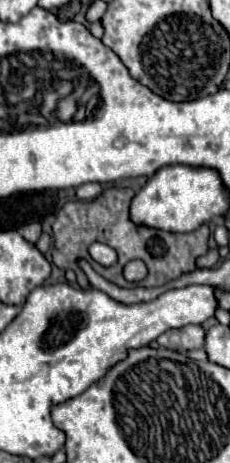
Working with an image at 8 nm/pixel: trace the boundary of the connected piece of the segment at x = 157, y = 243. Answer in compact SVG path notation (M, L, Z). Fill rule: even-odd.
M107 187L97 199L93 201L71 201L67 205L63 205L63 209L57 213L57 219L53 223L53 239L55 239L55 247L53 247L53 263L59 269L73 269L77 275L77 283L87 289L89 287L89 279L85 277L83 269L79 267L79 259L87 259L89 265L103 275L107 281L121 285L121 287L159 287L165 285L177 277L181 277L183 273L189 273L195 269L195 259L207 253L207 239L209 239L209 227L201 225L199 229L191 231L191 233L169 233L169 231L161 231L161 229L153 229L153 227L145 227L145 225L137 225L131 221L129 217L129 205L131 199L135 197L135 189L131 187ZM93 241L101 241L107 243L109 247L113 247L119 255L119 261L115 267L103 267L97 265L91 255L87 253L89 243ZM133 259L141 259L149 273L143 281L139 283L129 283L123 277L123 267L133 261Z

